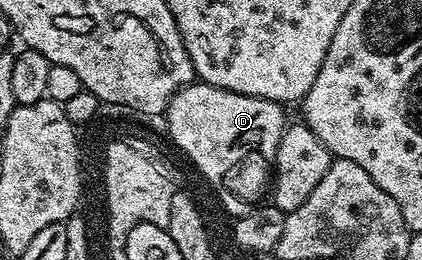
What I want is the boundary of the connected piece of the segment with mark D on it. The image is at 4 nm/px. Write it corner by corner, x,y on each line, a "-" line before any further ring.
194,82
173,95
163,120
169,123
169,136
173,144
189,156
189,160
202,172
204,179
217,180
237,156
245,152
277,152
279,142
287,127
286,109
274,100
255,98
247,94
235,94
219,86

